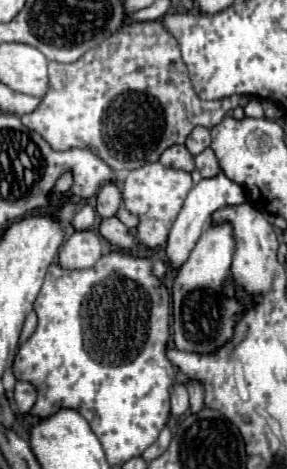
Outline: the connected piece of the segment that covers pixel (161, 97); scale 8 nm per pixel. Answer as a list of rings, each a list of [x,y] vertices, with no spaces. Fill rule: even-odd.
[[[160,20],[154,22],[130,22],[124,24],[116,34],[106,38],[102,44],[88,50],[80,60],[62,64],[48,62],[48,90],[42,96],[38,108],[30,114],[20,116],[24,126],[36,130],[54,150],[84,148],[98,154],[112,170],[136,170],[148,162],[156,162],[160,154],[172,144],[184,144],[188,134],[196,126],[214,128],[230,110],[232,98],[204,102],[196,96],[186,64],[180,56],[178,40],[168,34]],[[110,106],[110,138],[106,134],[106,112]]]

